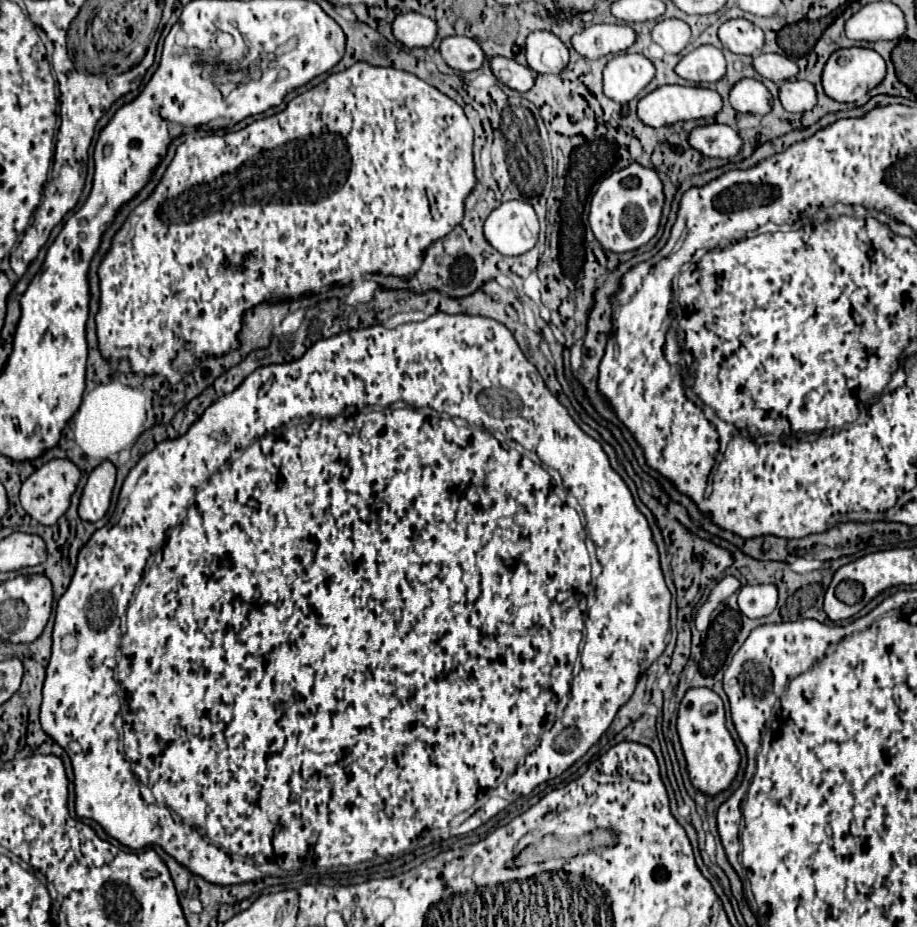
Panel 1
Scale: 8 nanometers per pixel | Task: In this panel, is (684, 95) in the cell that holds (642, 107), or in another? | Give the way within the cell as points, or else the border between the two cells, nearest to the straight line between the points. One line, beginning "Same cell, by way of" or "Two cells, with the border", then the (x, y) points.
Same cell, by way of (663, 104)

